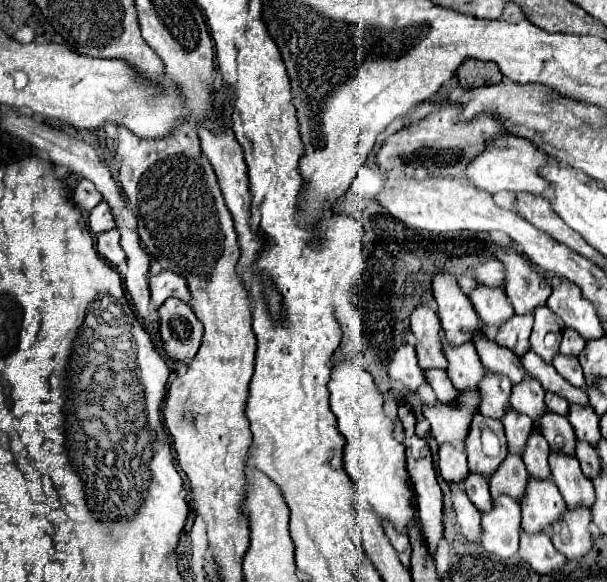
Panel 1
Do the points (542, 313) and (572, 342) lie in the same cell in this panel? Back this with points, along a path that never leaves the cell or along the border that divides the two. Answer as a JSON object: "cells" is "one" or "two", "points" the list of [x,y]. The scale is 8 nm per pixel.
{"cells":"two","points":[[559,353],[560,343],[562,340],[562,329],[566,325]]}

